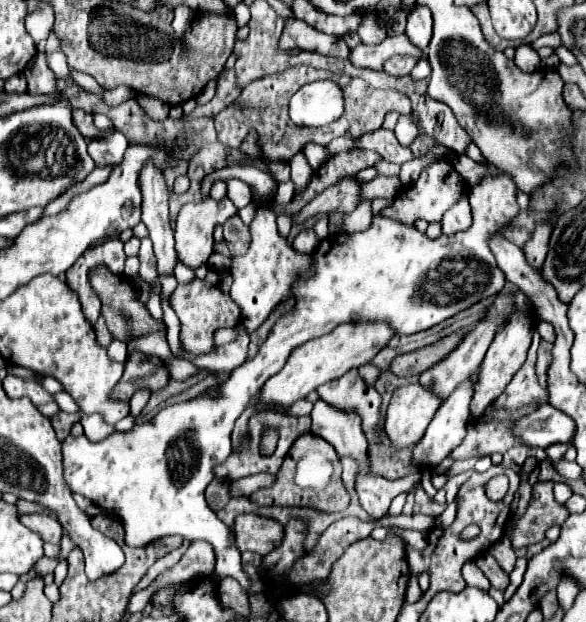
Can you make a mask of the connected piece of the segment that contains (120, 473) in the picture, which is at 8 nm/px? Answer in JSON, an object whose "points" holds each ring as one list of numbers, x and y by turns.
{"points":[[497,169,497,175,487,173,477,185,473,185,469,189,468,198,472,225,467,231,459,231,455,235,441,235,437,239,429,239,413,225,405,225,385,215,373,215,373,223,365,231,349,235,341,231,321,239,313,251,315,275,311,279,301,279,295,283,295,313,279,319,279,323,275,325,267,341,261,345,255,359,245,361,243,365,233,369,227,381,217,385,217,395,201,393,195,399,169,405,161,409,151,421,135,423,131,431,113,433,103,441,89,441,85,435,69,435,63,441,63,469,65,483,69,485,69,489,93,501,103,513,117,517,125,527,125,543,131,547,145,547,147,543,167,535,181,535,187,541,203,539,211,543,217,557,219,577,235,577,241,589,247,593,251,587,251,577,243,571,241,551,235,543,235,533,215,515,213,509,209,509,205,501,205,489,215,479,215,467,231,455,231,431,237,417,245,411,251,397,259,393,263,383,285,365,293,347,309,339,327,335,341,323,383,321,397,335,411,335,445,321,447,317,471,307,481,299,497,295,503,289,505,275,497,269,497,261,489,249,489,243,493,237,501,235,503,227,511,225,513,219,519,215,517,185,509,173]]}

